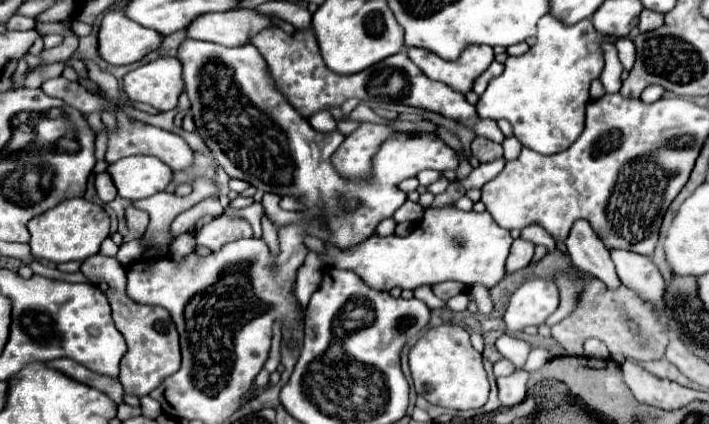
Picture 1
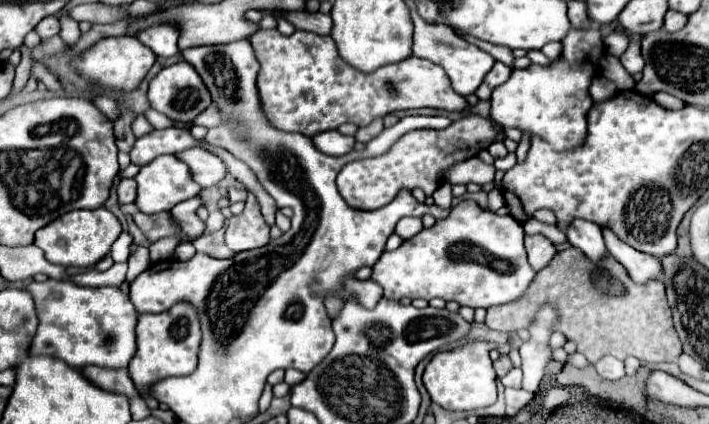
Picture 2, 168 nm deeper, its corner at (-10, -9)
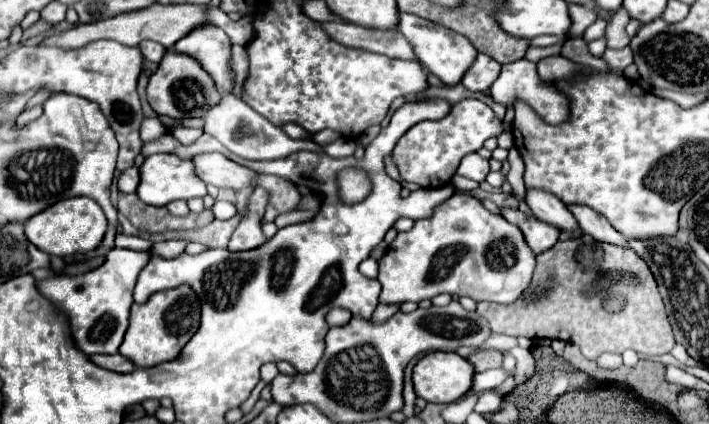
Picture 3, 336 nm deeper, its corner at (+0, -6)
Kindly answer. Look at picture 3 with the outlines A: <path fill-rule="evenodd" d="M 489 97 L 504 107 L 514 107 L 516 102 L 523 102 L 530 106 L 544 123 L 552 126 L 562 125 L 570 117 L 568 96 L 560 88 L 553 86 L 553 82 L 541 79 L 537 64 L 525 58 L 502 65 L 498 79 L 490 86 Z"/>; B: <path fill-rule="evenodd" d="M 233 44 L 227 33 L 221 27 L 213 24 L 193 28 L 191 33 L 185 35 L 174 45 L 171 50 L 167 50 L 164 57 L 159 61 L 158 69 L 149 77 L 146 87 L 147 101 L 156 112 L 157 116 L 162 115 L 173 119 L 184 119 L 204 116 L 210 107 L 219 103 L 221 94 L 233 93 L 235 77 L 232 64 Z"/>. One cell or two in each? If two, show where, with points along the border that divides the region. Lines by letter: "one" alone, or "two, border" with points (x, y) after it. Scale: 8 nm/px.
A: one
B: two, border (172, 49), (190, 55), (210, 77), (214, 86), (221, 93)

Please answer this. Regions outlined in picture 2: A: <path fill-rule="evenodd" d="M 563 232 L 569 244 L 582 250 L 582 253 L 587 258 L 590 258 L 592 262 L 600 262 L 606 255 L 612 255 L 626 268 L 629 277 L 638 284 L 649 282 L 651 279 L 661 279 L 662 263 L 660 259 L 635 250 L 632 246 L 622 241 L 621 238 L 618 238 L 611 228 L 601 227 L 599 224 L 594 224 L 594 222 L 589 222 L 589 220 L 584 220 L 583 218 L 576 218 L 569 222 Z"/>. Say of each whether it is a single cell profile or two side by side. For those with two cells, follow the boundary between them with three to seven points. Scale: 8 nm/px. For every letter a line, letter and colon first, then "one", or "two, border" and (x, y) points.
A: two, border (601, 227), (601, 236), (609, 254)

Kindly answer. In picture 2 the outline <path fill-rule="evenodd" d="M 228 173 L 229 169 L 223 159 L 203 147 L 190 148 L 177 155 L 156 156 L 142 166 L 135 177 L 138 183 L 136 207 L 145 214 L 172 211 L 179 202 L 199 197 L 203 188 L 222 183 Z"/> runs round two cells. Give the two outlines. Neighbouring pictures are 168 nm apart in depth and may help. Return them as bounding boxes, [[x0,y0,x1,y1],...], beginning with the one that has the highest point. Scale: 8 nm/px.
[[177,147,229,188],[135,155,203,214]]

